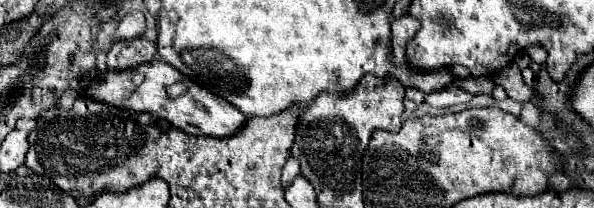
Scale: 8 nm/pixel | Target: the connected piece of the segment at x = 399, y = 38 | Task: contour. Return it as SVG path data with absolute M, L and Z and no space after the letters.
M401 16L399 20L391 22L391 42L393 42L393 60L395 66L401 66L405 62L405 46L407 40L413 38L413 34L420 30L421 24L411 16Z

